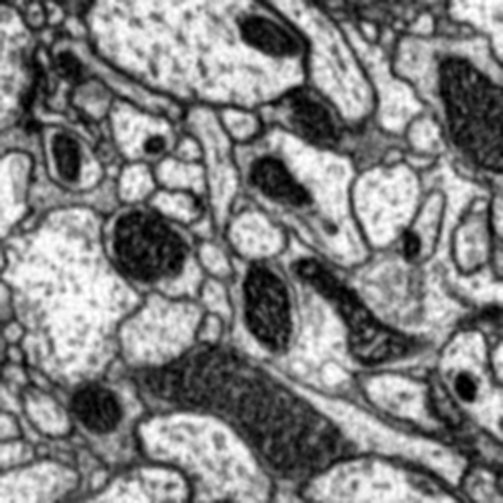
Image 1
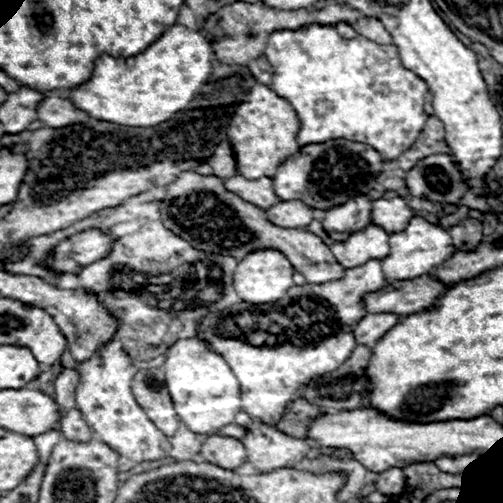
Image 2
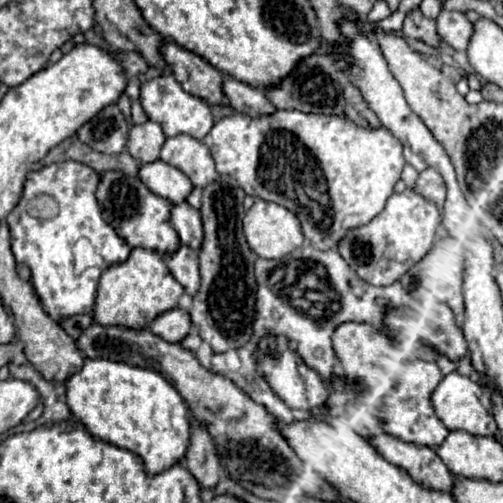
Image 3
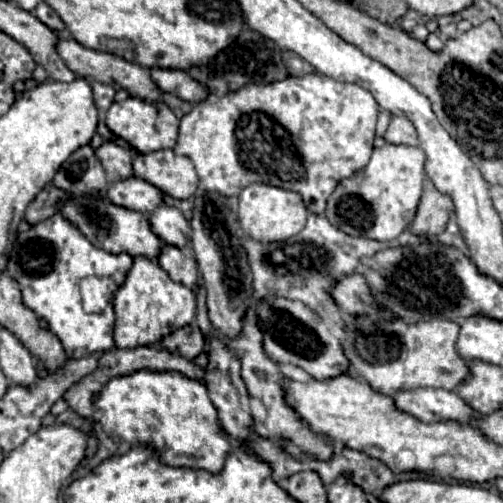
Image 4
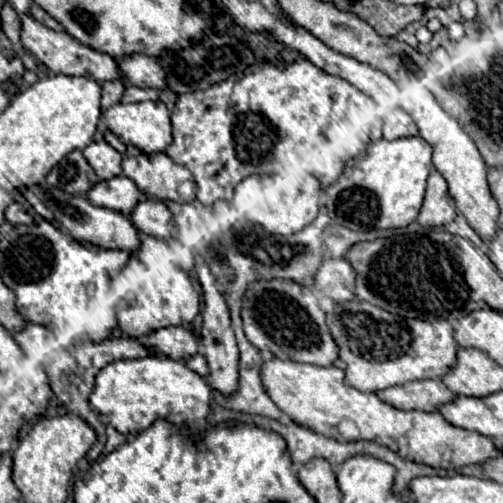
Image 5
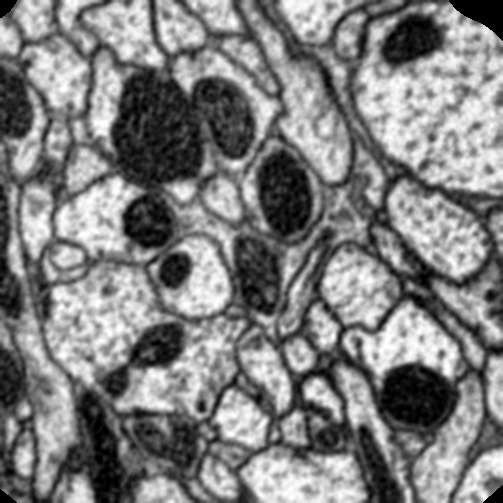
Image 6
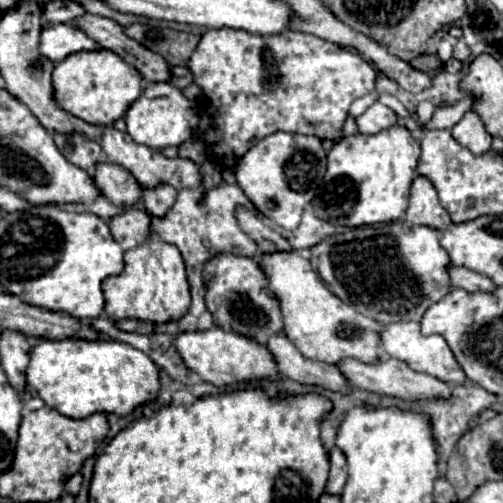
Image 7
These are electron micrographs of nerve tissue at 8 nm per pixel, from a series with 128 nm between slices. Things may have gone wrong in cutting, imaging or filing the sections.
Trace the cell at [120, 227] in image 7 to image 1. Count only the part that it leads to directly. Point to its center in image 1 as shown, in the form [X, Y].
[213, 293]

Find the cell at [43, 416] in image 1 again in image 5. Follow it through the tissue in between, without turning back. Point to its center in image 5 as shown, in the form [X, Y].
[3, 352]

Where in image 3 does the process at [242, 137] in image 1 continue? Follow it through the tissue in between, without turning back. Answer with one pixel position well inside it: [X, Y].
[248, 100]

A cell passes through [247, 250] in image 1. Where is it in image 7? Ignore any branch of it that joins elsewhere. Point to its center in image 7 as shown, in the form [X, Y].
[280, 175]

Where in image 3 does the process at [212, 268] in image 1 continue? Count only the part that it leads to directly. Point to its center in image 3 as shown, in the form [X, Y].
[187, 222]

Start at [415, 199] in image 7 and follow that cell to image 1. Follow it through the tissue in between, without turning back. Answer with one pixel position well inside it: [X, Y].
[418, 244]

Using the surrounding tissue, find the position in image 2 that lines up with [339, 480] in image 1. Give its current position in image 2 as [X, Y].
[23, 163]

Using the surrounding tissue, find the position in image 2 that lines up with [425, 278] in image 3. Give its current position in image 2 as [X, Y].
[155, 397]

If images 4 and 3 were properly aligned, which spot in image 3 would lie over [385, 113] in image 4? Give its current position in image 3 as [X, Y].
[414, 158]

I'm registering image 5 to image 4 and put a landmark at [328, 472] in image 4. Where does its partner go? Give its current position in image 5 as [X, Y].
[333, 469]

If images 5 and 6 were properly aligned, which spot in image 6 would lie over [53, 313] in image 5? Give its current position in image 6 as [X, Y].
[435, 336]

